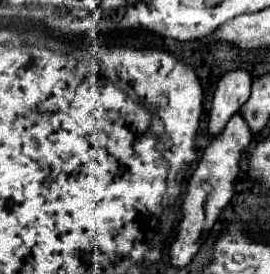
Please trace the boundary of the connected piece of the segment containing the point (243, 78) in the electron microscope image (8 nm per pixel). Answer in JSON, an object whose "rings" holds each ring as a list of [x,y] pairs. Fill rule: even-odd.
{"rings":[[[244,69],[230,71],[220,79],[212,99],[212,109],[208,113],[208,137],[222,131],[222,127],[226,127],[226,123],[230,121],[230,115],[236,115],[242,109],[242,105],[250,97],[250,85],[252,77]]]}

